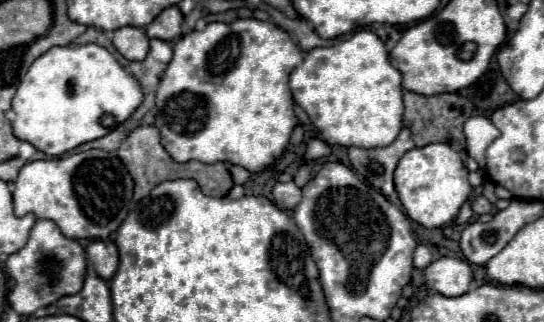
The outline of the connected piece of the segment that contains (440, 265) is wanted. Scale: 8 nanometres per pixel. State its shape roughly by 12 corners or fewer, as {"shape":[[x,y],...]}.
{"shape":[[442,256],[424,268],[424,282],[444,296],[470,290],[472,268]]}

